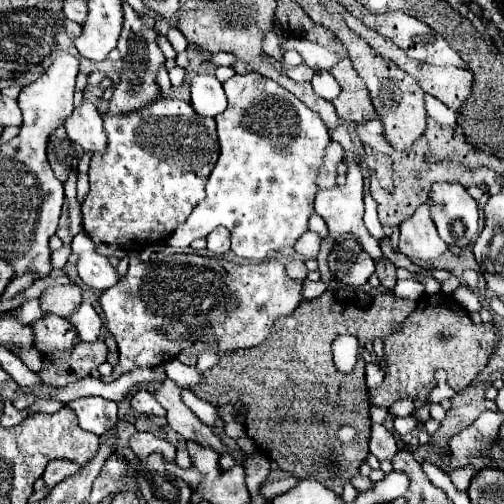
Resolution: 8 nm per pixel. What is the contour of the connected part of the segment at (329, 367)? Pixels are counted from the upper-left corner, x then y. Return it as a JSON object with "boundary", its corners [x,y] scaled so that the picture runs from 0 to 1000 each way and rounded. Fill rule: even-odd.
{"boundary":[[[643,579],[623,595],[603,595],[595,607],[563,627],[552,631],[532,663],[532,671],[492,694],[468,694],[437,702],[437,714],[425,730],[405,738],[405,758],[381,774],[405,794],[440,806],[440,802],[484,802],[492,813],[492,841],[488,861],[508,877],[508,885],[544,913],[563,937],[579,940],[583,948],[631,948],[667,980],[679,980],[679,964],[694,956],[702,940],[710,940],[714,921],[730,905],[730,873],[734,873],[734,817],[730,817],[730,778],[722,754],[722,714],[716,700],[730,677],[746,671],[762,675],[786,655],[794,655],[794,639],[825,611],[821,595],[790,591],[778,579],[762,579],[738,591],[730,611],[710,611],[690,599],[675,599],[663,579]],[[698,663],[712,679],[712,706],[702,734],[694,742],[679,742],[667,734],[659,718],[659,679],[679,667]],[[679,849],[694,849],[694,865],[679,865]]]}

